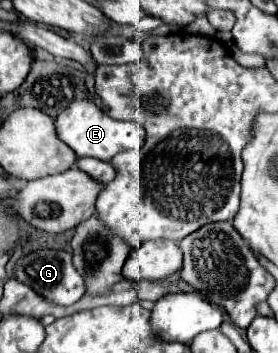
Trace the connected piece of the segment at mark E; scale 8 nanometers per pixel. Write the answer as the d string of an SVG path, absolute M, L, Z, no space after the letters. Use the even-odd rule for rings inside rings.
M78 99L70 103L70 107L66 107L56 117L56 133L78 157L96 157L102 161L110 161L120 151L142 147L146 137L144 129L138 123L116 121L90 99Z

